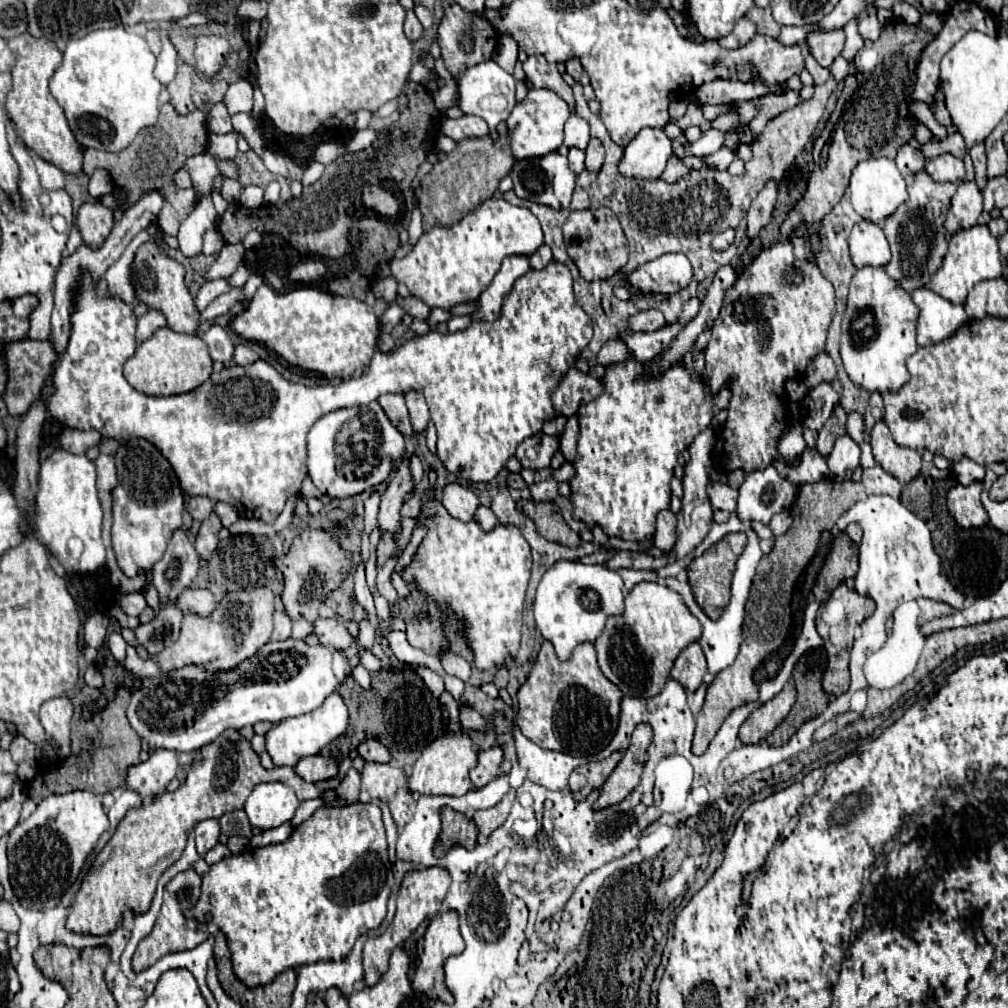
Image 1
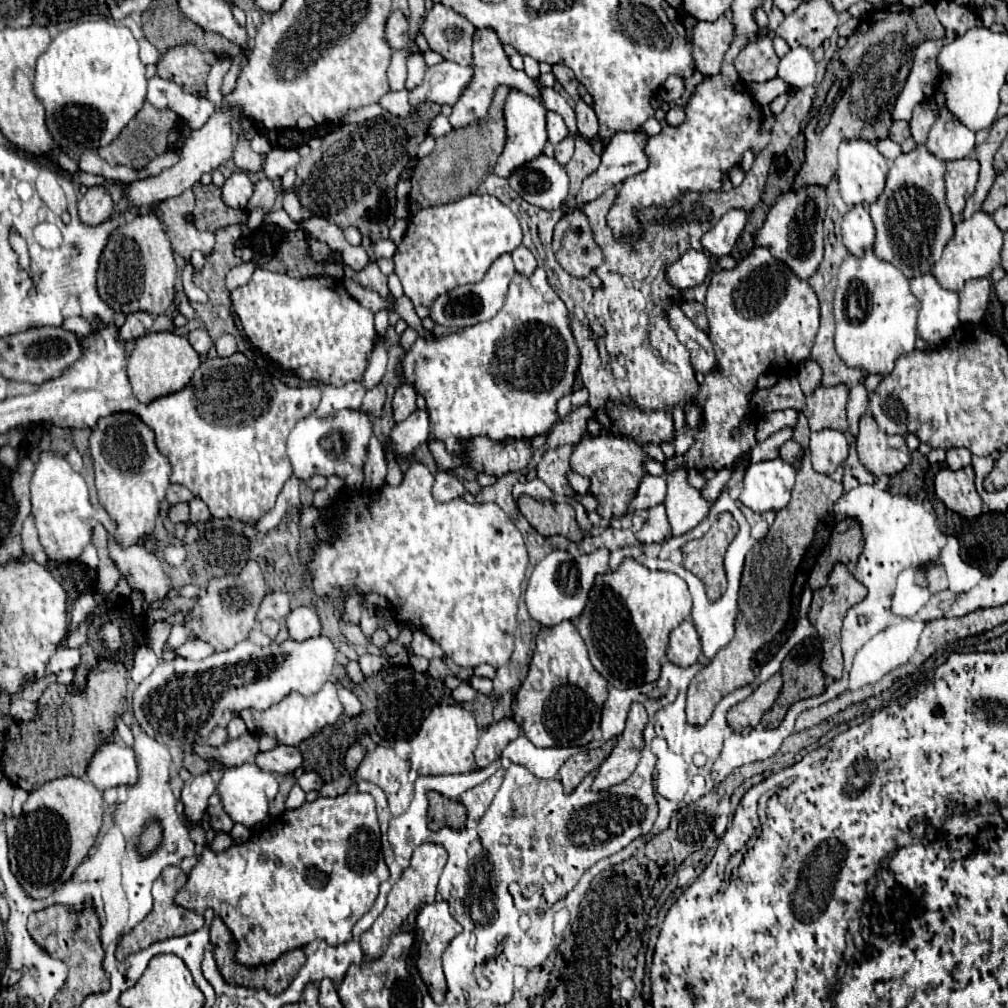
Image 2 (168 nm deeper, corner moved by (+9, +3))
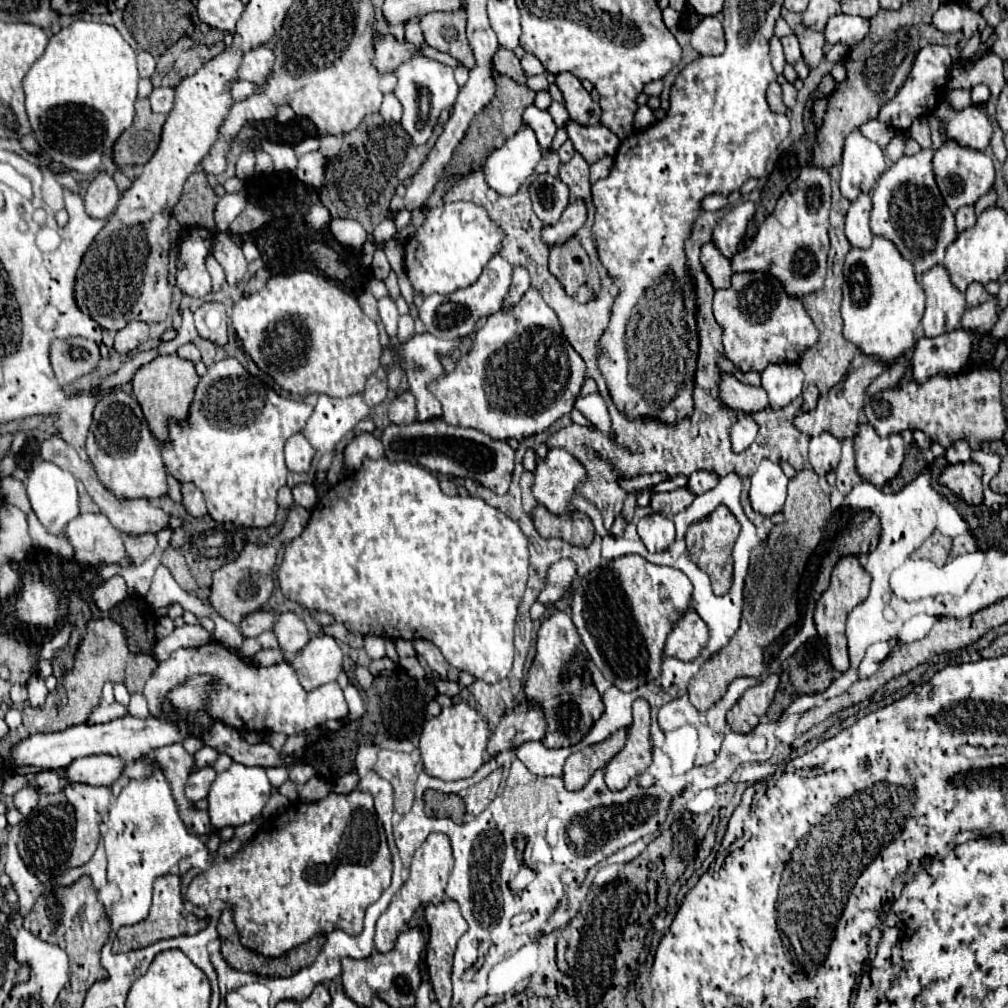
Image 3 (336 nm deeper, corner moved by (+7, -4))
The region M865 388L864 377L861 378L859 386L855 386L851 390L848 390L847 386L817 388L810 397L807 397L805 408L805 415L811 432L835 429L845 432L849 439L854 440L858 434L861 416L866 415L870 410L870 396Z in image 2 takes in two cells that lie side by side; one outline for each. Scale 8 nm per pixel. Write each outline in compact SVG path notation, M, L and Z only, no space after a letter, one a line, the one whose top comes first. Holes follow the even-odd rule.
M864 377L861 378L859 386L849 390L849 396L846 402L846 417L848 429L847 437L854 440L858 434L858 425L861 416L866 415L870 410L870 396L864 387Z
M834 386L817 388L810 397L807 397L805 415L811 432L823 429L846 432L848 429L846 417L848 396L847 386Z

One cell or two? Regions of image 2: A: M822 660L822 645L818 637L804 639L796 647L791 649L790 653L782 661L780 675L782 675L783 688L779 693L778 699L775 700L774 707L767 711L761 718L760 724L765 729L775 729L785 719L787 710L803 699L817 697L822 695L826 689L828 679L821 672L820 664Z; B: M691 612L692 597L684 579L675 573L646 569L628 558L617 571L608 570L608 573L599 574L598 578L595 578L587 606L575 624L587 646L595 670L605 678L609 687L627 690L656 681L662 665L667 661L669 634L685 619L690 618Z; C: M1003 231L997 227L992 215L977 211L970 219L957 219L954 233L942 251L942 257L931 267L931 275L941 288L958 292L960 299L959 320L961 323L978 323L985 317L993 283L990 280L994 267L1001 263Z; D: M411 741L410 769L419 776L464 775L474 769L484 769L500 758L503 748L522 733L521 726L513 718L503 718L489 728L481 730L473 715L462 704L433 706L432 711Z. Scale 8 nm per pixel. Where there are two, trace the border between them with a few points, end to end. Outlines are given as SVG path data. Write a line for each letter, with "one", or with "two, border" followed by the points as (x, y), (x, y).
A: one
B: one
C: two, border (989, 278), (970, 278), (963, 285), (960, 292)
D: two, border (482, 730), (472, 752), (476, 767)

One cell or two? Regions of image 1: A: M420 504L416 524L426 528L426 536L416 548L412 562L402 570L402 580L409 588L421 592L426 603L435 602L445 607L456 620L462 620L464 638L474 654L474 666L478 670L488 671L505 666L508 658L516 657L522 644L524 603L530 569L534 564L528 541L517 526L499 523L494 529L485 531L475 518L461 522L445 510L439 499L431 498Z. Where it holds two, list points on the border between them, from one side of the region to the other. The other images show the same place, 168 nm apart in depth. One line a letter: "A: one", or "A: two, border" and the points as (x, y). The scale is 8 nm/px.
A: one

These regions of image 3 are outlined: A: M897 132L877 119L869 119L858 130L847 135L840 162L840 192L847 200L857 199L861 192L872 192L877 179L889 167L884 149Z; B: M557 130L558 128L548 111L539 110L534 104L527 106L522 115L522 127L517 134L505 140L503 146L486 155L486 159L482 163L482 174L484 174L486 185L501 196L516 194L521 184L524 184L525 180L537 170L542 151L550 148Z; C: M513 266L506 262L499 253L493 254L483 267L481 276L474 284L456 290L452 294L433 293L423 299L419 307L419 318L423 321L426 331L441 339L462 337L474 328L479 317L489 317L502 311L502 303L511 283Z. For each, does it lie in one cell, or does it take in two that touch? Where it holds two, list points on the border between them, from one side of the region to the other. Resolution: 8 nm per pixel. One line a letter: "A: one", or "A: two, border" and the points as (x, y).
A: two, border (858, 130), (871, 140), (883, 149)
B: two, border (522, 125), (526, 125), (532, 131), (542, 150)
C: one

